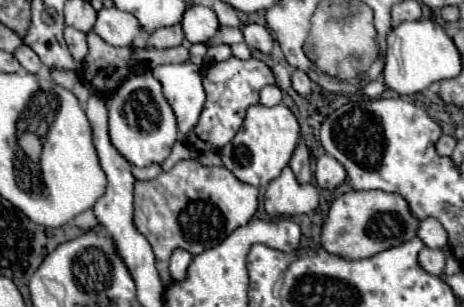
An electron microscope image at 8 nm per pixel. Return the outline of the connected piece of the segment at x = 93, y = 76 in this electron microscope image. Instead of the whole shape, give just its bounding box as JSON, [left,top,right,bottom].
[81,34,143,94]

